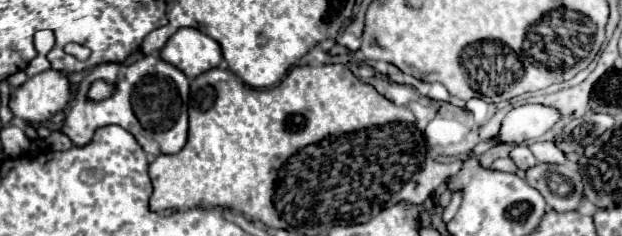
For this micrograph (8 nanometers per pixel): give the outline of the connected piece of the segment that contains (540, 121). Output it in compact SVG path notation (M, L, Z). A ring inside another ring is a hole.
M521 105L507 113L499 139L503 143L523 143L543 137L557 121L561 113L547 105Z

